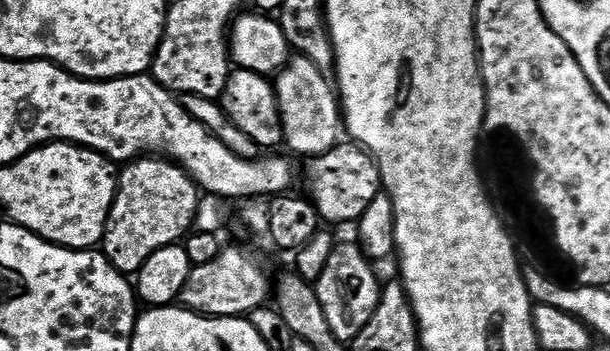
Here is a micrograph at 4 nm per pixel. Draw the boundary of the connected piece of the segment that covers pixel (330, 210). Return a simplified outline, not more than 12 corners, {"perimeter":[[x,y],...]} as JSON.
{"perimeter":[[354,141],[308,158],[324,224],[354,224],[381,194],[379,167]]}

